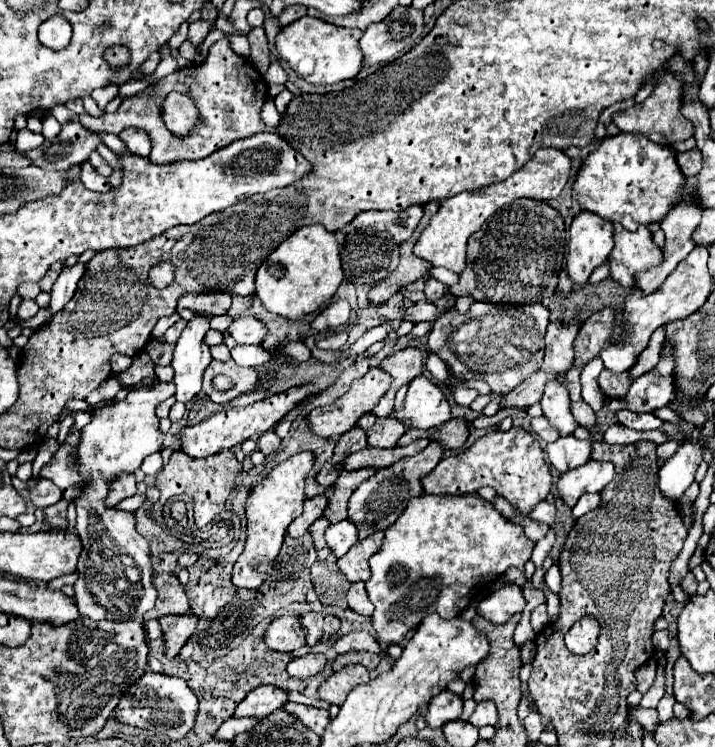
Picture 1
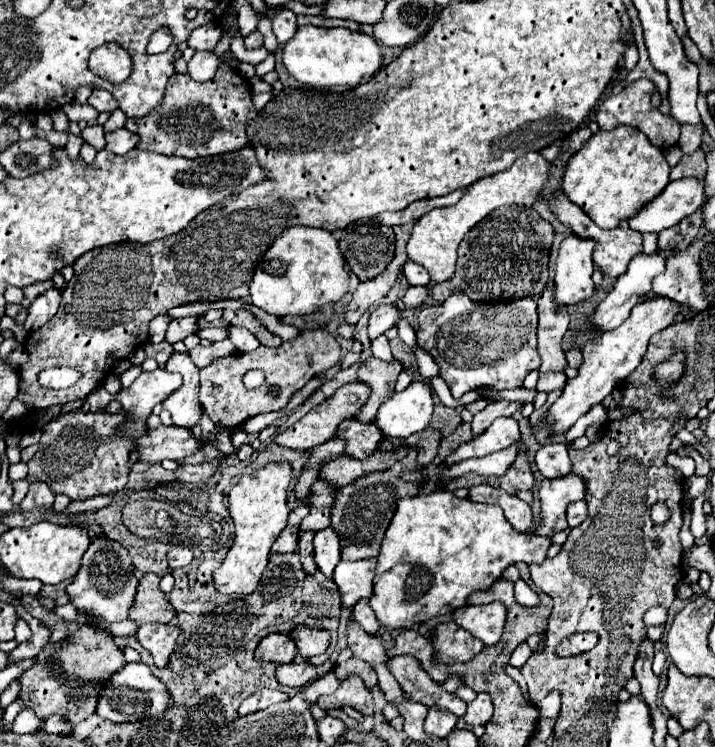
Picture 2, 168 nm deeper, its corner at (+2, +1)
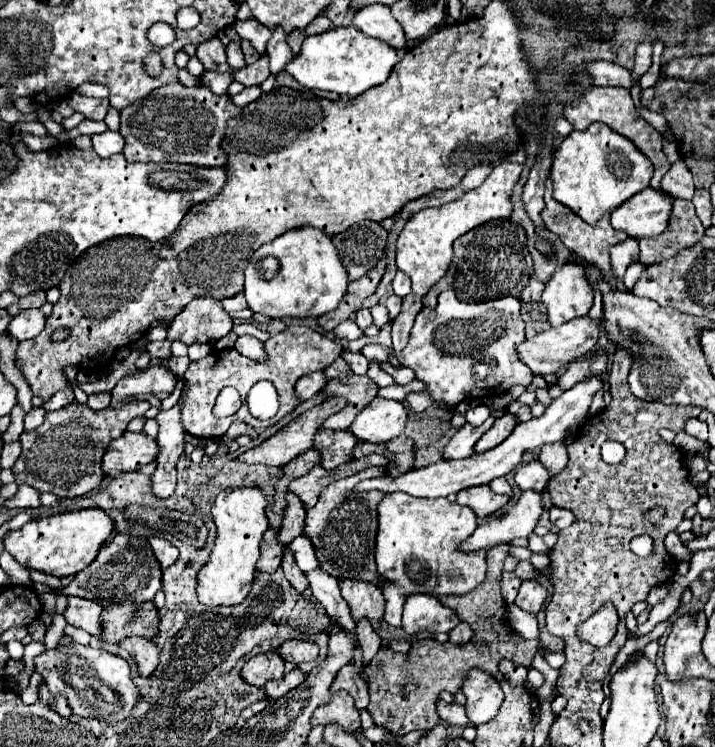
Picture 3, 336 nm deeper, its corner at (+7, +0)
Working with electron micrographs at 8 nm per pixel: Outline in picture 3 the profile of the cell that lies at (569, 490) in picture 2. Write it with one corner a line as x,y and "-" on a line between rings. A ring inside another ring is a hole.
528,489
504,517
478,525
478,529
460,545
460,549
462,551
490,549
498,543
508,543
516,537
528,537
536,529
538,519
544,511
546,509
542,503
542,491

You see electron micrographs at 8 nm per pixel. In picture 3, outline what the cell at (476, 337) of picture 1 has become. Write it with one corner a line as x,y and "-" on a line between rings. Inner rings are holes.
452,289
440,293
438,305
434,309
424,307
416,315
416,323
410,331
410,341
408,345
396,353
392,349
386,349
382,345
366,345
362,353
368,359
382,359
388,361
390,355
394,355
400,365
410,367
416,373
416,379
424,381
428,391
426,393
408,393
406,403
414,413
420,413
428,407
434,405
434,401
442,401
444,405
456,407
464,399
476,399
476,397
494,397
500,393
506,393
514,385
524,385
530,387
532,383
532,371
520,361
516,353
516,345
524,341
524,321
520,317
520,301
516,297
500,297
494,301
484,301
484,303
462,303
458,301
456,293

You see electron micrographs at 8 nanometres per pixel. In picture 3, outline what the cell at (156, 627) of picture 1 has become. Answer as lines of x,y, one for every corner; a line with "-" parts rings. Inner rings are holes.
68,595
68,605
64,609
64,617
68,621
68,625
76,627
76,629
84,629
90,635
98,637
100,629
102,629
102,605
92,601
92,599
82,599
82,597
74,597

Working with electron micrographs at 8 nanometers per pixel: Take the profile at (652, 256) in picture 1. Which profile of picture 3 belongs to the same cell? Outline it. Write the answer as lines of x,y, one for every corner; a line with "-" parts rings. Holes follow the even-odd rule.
550,179
546,181
544,201
546,201
546,207
544,207
544,211
542,211
542,221
544,221
544,225
546,225
552,233
556,233
556,235
562,239
562,243
564,243
574,255
578,255
582,261
586,261
586,263
598,267
600,273
610,275
610,273
612,273
612,263
610,263
610,257
608,257
608,249
610,249
612,245
624,241
628,235
616,231
616,229
610,225
610,217
608,217
608,215
602,217
602,219
598,221
598,225
588,225
588,223
584,223
580,217
576,217
576,213
572,213
572,209
568,209
566,205
556,203
554,197
552,197
552,181
550,181

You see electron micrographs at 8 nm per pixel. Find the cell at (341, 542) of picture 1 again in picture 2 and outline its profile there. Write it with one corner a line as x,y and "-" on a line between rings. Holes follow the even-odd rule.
323,528
319,532
315,532
313,538
313,560
317,564
317,570
325,576
325,578
333,578
333,570
341,560
341,550
339,550
339,540
333,532
333,528

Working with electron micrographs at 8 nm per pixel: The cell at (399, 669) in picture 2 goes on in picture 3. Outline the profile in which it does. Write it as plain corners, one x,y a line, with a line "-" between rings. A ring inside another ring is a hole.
438,699
438,701
436,701
436,711
438,711
440,719
442,719
444,723
448,723
448,725
458,725
458,727
468,725
466,711
464,711
464,707
458,705
458,703
446,705
442,699

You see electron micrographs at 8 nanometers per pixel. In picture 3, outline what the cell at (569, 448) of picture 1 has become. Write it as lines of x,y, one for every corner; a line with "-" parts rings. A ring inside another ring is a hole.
530,461
516,469
514,479
522,491
526,491
526,489
542,491
550,481
550,471
540,461

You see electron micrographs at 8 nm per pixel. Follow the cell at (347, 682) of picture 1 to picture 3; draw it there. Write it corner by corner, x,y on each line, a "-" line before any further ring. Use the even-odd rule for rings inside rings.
334,693
326,705
320,705
312,713
312,725
326,725
330,721
340,723
346,731
356,731
360,727
360,711
356,709
350,693

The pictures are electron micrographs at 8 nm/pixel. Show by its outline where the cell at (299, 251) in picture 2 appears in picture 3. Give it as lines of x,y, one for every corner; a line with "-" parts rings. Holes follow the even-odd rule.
302,227
286,231
284,235
254,251
248,263
244,297
254,313
262,313
272,319
320,317
338,307
346,287
346,269
332,239
320,229

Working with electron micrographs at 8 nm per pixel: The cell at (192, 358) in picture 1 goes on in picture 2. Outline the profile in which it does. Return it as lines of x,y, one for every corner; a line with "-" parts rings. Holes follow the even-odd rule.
175,352
167,362
167,370
179,372
183,376
183,386
163,402
163,408
167,408
171,412
175,426
193,430
201,420
199,404
197,404
199,368
191,362
189,354

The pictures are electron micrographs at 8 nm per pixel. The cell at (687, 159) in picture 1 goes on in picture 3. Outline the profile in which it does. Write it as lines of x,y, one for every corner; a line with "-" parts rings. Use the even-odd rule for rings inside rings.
678,159
670,171
664,175
660,187
670,193
672,197
680,197
680,199
692,199
694,195
694,181
692,181
692,173
688,171
688,165
684,165
684,159

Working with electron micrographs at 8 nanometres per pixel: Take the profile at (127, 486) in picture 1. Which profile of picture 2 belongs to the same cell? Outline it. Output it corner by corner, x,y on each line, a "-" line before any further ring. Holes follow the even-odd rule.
69,410
53,418
43,428
37,454
27,462
27,480
45,482
55,494
65,494
71,500
87,500
99,494
113,494
117,490
123,490
131,468
133,448
133,440
125,440
125,436
119,434
119,428
125,424
125,420
125,410
119,410
115,414
105,410

